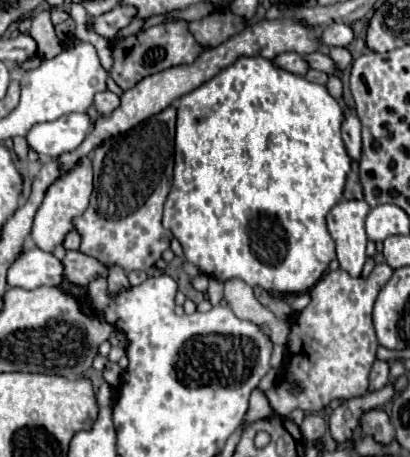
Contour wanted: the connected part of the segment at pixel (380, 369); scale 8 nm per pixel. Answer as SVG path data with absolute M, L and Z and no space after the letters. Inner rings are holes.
M376 361L372 365L372 371L370 371L370 389L368 391L378 391L388 381L390 381L390 377L388 377L388 363L386 361Z

